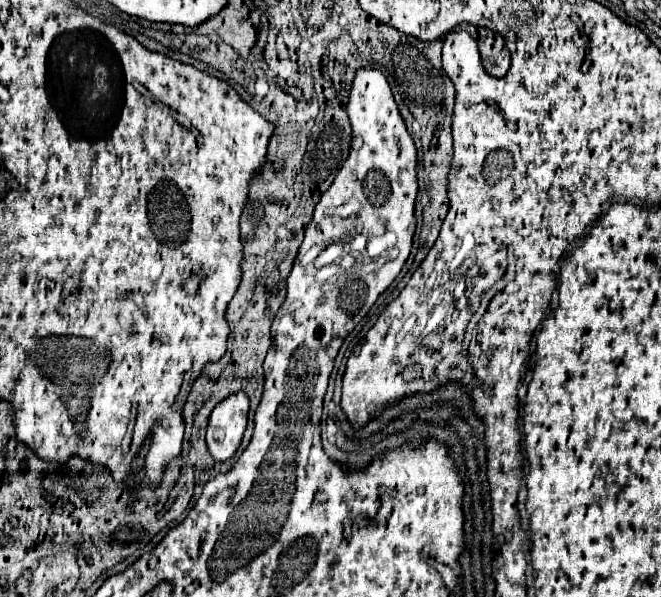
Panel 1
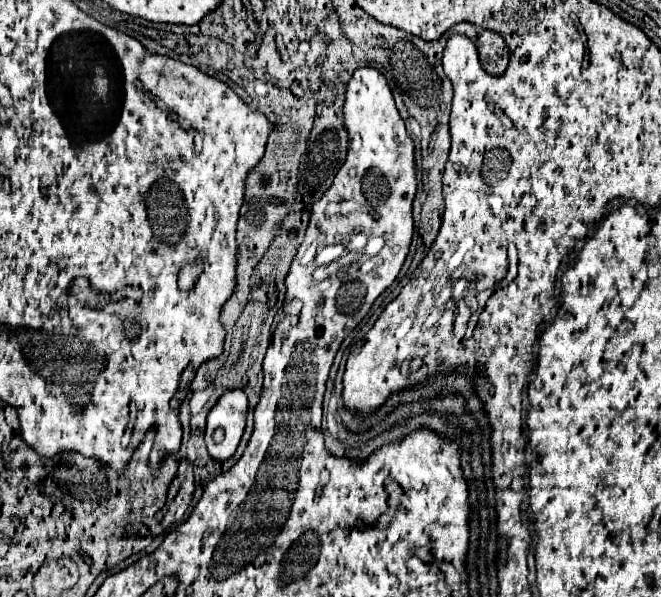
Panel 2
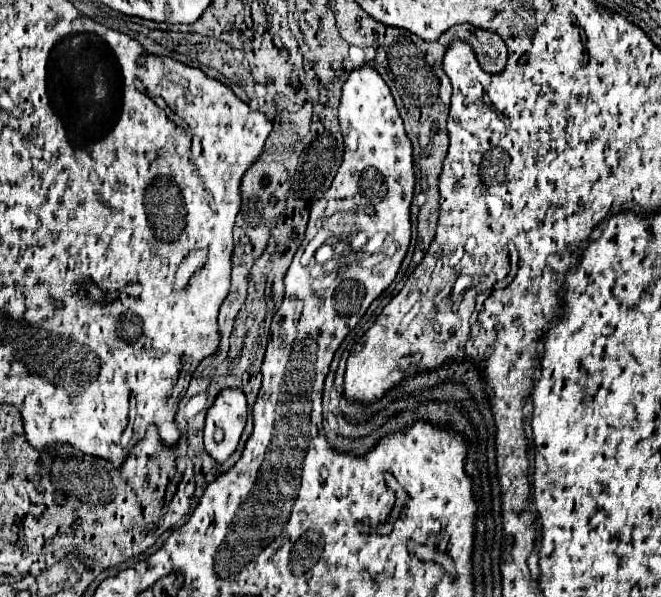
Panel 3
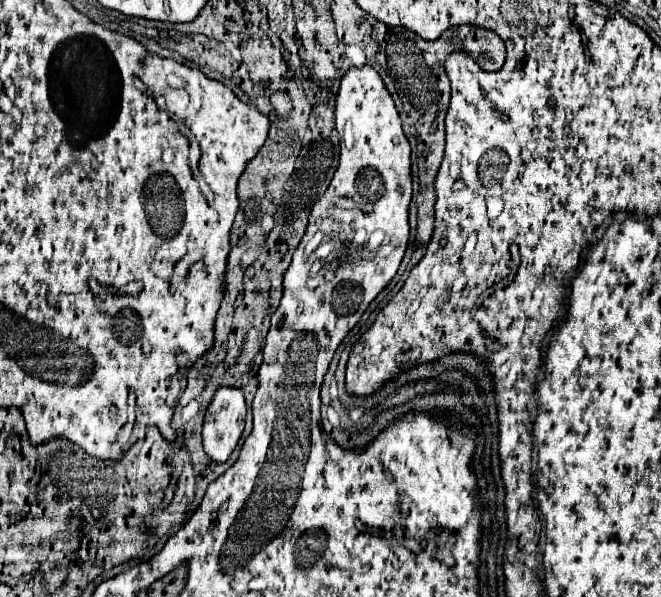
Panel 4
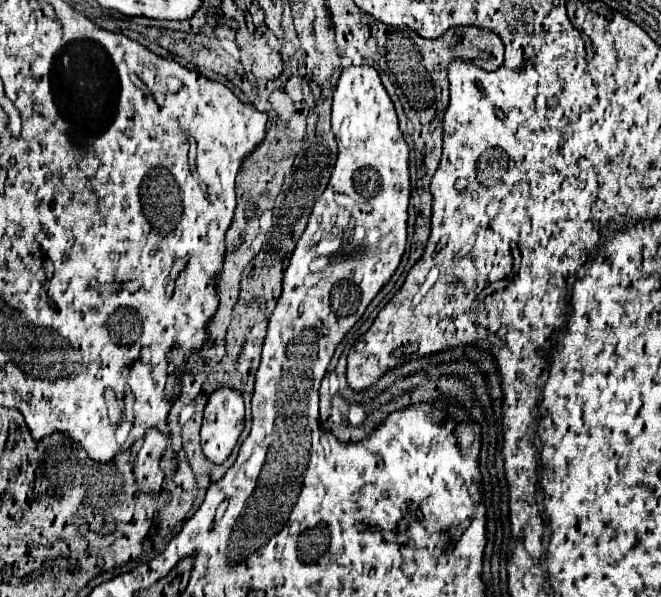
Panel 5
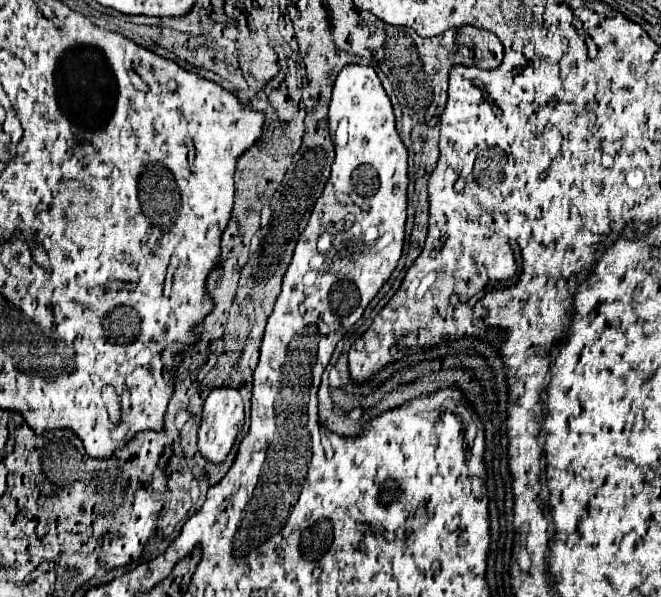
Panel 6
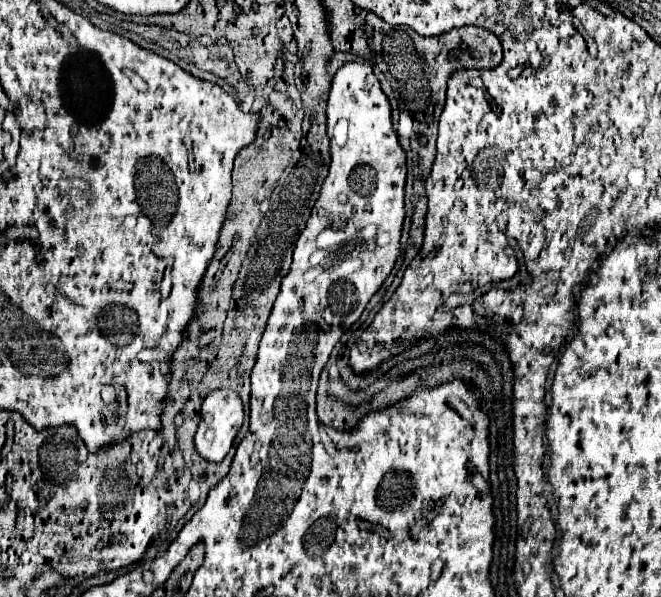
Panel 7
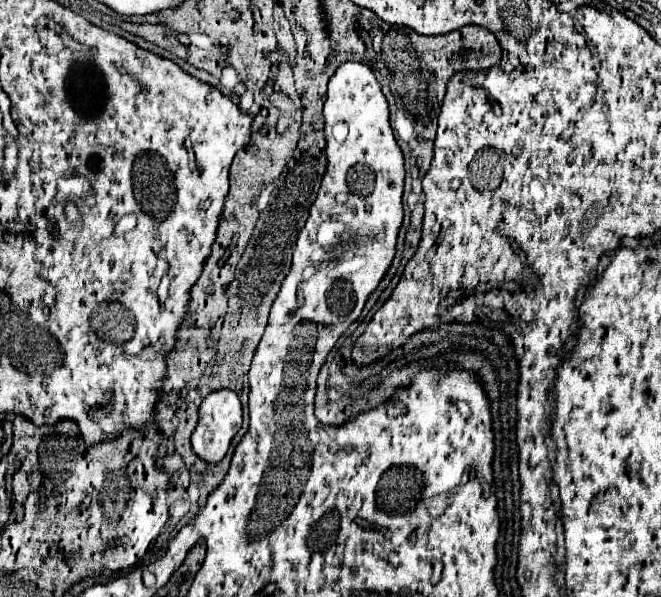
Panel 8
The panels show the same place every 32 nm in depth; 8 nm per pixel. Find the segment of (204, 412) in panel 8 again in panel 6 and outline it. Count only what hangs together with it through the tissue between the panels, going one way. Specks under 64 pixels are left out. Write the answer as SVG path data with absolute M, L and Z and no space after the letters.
M216 388L208 394L202 426L198 430L198 448L202 456L220 464L230 454L236 436L244 426L242 396L234 388Z

